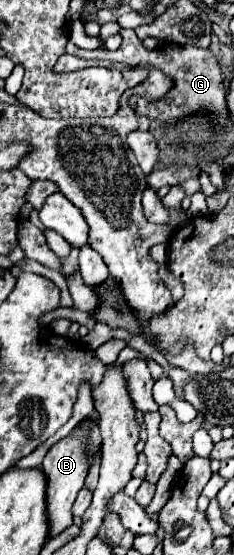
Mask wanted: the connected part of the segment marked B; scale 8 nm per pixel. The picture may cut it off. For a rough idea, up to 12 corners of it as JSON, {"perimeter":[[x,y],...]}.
{"perimeter":[[77,427],[43,459],[49,535],[73,523],[85,483],[87,431]]}

